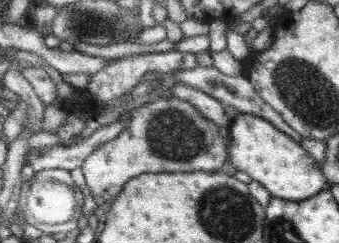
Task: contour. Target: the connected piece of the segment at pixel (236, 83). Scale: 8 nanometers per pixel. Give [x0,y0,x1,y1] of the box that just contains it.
[171,65,302,143]

